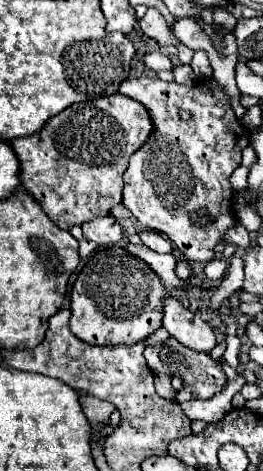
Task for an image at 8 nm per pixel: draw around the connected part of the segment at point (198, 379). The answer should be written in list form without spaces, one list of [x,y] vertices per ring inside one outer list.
[[[169,338],[165,342],[159,342],[155,346],[147,346],[145,348],[145,360],[149,364],[149,368],[157,374],[169,374],[169,376],[181,376],[185,386],[183,390],[177,392],[177,402],[187,402],[187,400],[207,400],[209,396],[215,396],[217,392],[221,392],[223,388],[223,370],[219,360],[213,360],[209,354],[203,352],[195,352],[183,344],[179,344],[175,338]]]

